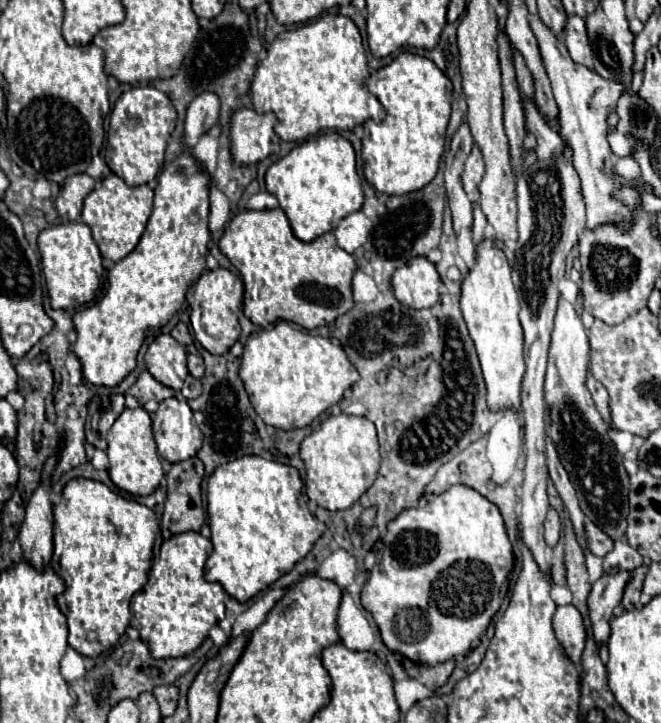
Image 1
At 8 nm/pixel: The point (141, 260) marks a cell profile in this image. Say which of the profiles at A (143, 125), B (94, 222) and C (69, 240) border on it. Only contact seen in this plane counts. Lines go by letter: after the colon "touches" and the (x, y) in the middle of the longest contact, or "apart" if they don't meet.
A: touches (158, 173)
B: touches (143, 230)
C: touches (85, 305)

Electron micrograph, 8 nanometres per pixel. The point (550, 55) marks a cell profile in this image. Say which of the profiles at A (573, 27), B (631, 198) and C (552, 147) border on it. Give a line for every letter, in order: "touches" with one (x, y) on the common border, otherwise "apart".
A: touches (571, 57)
B: touches (621, 200)
C: touches (561, 137)

